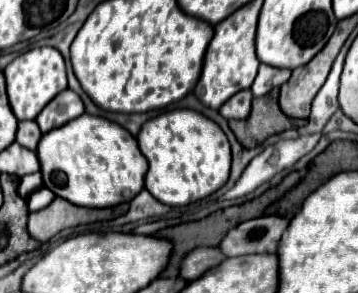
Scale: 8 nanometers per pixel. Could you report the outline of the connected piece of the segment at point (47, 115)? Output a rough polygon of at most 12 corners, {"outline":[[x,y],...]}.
{"outline":[[71,89],[57,95],[39,119],[43,133],[83,115]]}

